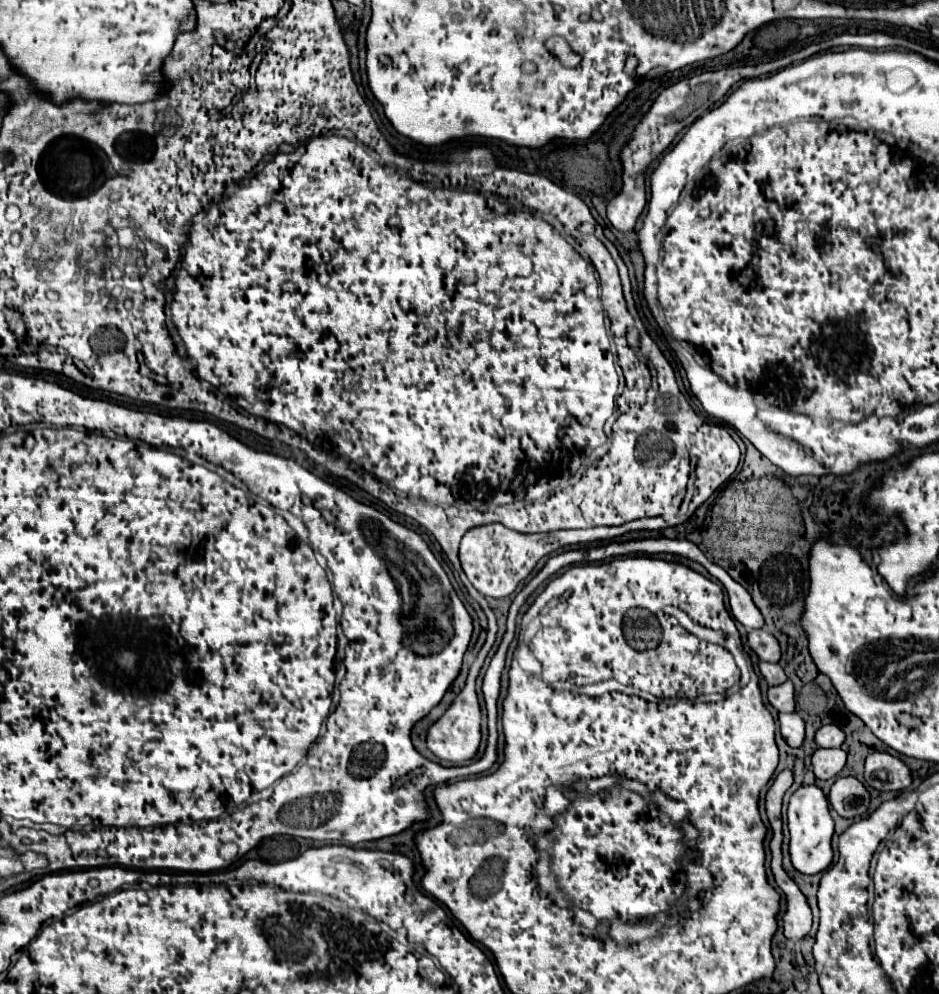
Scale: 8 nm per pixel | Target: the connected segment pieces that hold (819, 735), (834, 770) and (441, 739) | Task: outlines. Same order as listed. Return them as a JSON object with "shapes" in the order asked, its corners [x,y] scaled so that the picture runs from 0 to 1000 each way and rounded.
{"shapes":[[[[878,729],[869,735],[867,745],[871,752],[895,752],[899,747],[899,737],[890,729]]],[[[869,754],[865,760],[865,772],[869,784],[888,784],[895,780],[901,768],[901,758],[897,754]]],[[[520,641],[509,663],[505,665],[505,669],[501,671],[501,677],[498,677],[498,683],[496,683],[496,691],[490,695],[490,699],[483,703],[483,707],[477,711],[477,715],[458,731],[456,735],[456,752],[458,756],[466,762],[466,764],[473,764],[473,766],[479,766],[483,770],[490,770],[498,764],[503,764],[511,752],[511,743],[513,743],[513,737],[511,737],[511,727],[513,727],[513,717],[511,717],[511,707],[509,707],[509,699],[507,699],[507,683],[511,679],[511,673],[515,669],[515,663],[520,659],[520,655],[524,653],[528,641]]]]}

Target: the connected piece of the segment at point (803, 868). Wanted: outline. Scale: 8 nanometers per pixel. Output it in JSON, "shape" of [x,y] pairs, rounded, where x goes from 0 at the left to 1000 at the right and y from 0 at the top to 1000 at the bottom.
{"shape":[[[856,790],[846,796],[839,808],[839,836],[841,836],[841,864],[848,876],[856,880],[869,880],[878,876],[886,868],[886,840],[888,840],[888,826],[884,822],[882,806],[878,798],[869,790]]]}

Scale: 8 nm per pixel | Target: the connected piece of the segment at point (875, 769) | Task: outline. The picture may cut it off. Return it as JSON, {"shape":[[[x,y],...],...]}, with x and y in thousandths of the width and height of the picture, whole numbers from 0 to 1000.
{"shape":[[[929,758],[920,770],[920,790],[933,796],[963,796],[971,788],[969,774],[948,758]]]}

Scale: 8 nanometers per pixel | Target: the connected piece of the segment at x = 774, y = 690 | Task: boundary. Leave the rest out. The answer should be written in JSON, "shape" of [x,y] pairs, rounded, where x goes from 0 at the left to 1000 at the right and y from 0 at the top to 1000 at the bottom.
{"shape":[[[833,687],[826,691],[820,691],[818,697],[818,707],[829,715],[829,717],[843,717],[846,715],[846,691],[843,687]]]}

